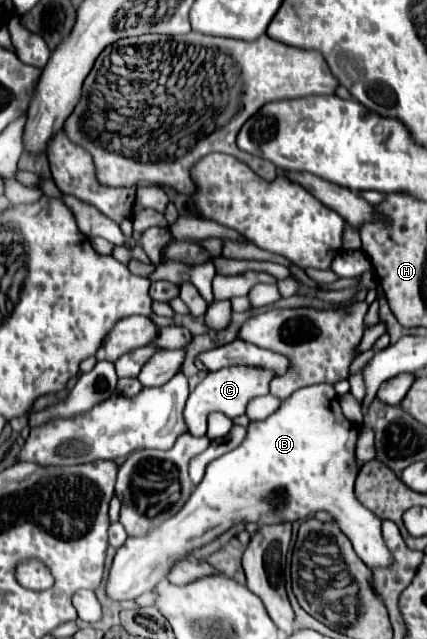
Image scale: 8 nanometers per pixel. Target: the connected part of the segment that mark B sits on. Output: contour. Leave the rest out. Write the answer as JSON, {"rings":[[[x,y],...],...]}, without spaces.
{"rings":[[[316,384],[296,390],[266,420],[250,422],[246,438],[238,448],[208,464],[204,480],[176,516],[146,536],[128,538],[116,550],[106,580],[106,596],[112,600],[134,600],[150,592],[156,582],[166,578],[176,560],[214,540],[234,524],[294,522],[320,510],[332,516],[366,566],[390,566],[392,554],[380,534],[382,520],[364,508],[354,494],[354,482],[360,472],[356,462],[358,436],[360,430],[340,410],[334,386]]]}

